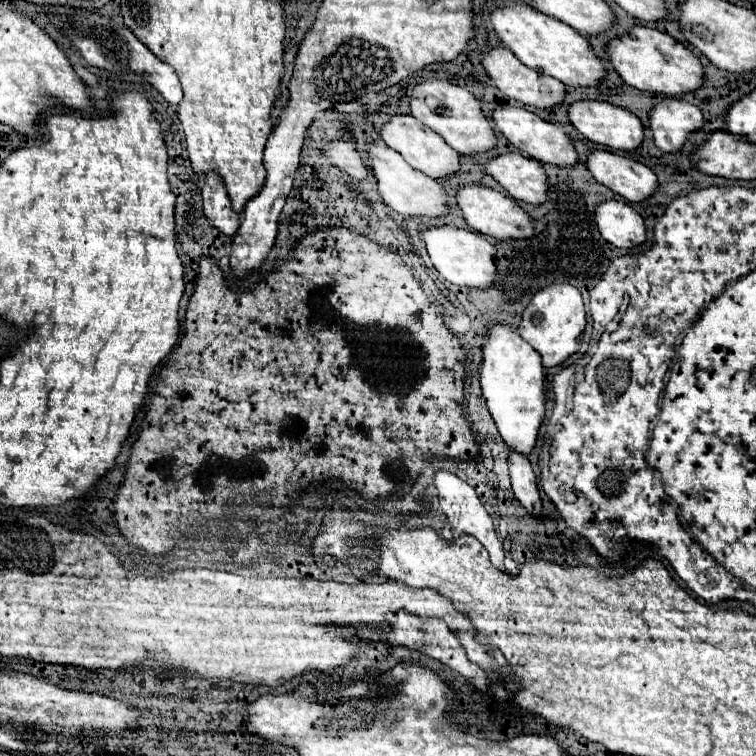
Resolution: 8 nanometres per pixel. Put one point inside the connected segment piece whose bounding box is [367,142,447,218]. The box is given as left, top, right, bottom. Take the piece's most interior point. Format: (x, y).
(408, 191)

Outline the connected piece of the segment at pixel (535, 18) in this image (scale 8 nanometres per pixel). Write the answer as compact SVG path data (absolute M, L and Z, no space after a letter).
M511 4L491 10L489 20L493 24L497 38L523 64L529 64L533 70L539 70L541 74L553 76L573 88L597 86L597 82L605 76L603 62L595 56L589 42L579 32L575 32L571 26L563 24L557 18L545 16L527 4Z

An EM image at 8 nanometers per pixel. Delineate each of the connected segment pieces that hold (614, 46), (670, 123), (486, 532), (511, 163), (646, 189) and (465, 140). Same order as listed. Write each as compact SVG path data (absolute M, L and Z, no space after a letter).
M631 26L629 34L621 34L605 44L605 52L609 56L609 62L613 62L613 68L617 74L629 84L639 90L649 90L657 94L677 96L685 92L693 92L703 84L703 66L693 52L689 52L681 42L673 40L669 34L663 34L655 28L647 26Z
M663 98L649 114L653 142L665 152L681 150L689 132L703 126L703 114L683 98Z
M443 468L435 472L433 482L435 482L435 488L437 488L437 496L439 496L441 510L447 514L453 534L455 534L455 536L459 536L459 534L463 534L463 532L473 534L473 536L487 548L487 552L489 552L489 556L491 556L491 562L493 562L497 568L505 568L505 566L503 566L503 546L501 546L501 540L497 538L495 528L493 528L493 520L491 520L491 516L487 514L483 502L479 500L475 488L469 486L469 484L467 484L465 480L461 480L459 476L455 476L453 472L443 470Z
M507 152L493 156L485 162L485 174L499 182L513 198L541 204L547 194L547 176L541 164L533 158L525 158L519 152Z
M589 150L587 170L599 184L611 188L629 202L641 202L657 188L657 176L645 164L609 150Z
M441 78L421 80L411 94L411 114L419 118L427 128L445 138L445 142L459 154L485 152L495 146L497 138L491 122L485 118L479 100L465 88Z

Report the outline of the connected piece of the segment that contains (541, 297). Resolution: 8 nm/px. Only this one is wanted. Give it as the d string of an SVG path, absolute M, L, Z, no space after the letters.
M549 284L539 290L523 312L519 334L541 354L543 366L557 366L575 354L581 346L581 334L587 324L581 292L571 284Z

